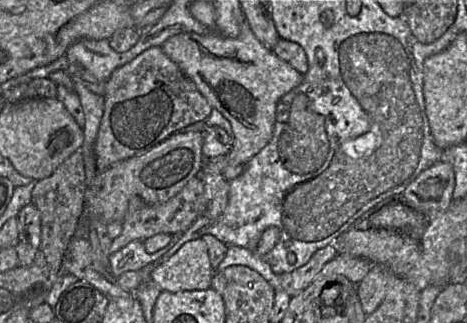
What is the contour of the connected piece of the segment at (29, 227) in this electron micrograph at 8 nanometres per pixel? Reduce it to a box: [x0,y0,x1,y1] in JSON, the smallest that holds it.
[16,203,41,267]

